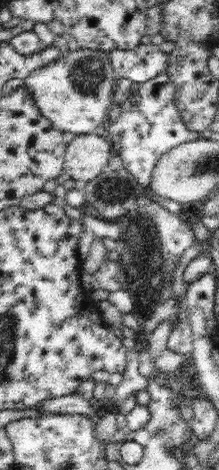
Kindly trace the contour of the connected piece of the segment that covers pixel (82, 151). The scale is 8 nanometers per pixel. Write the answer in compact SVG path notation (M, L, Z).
M95 133L77 135L66 146L62 172L81 186L96 179L107 168L111 154L107 137Z

